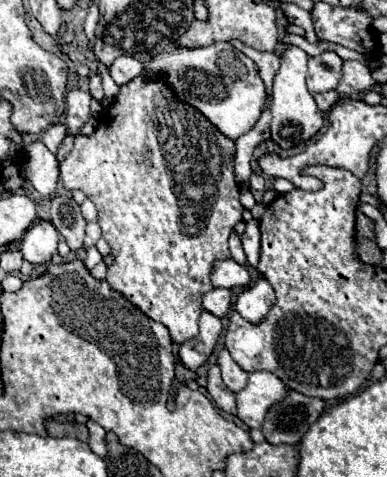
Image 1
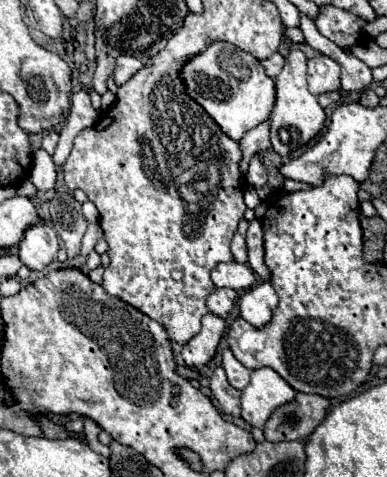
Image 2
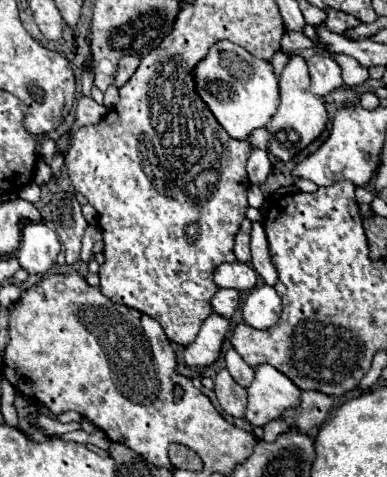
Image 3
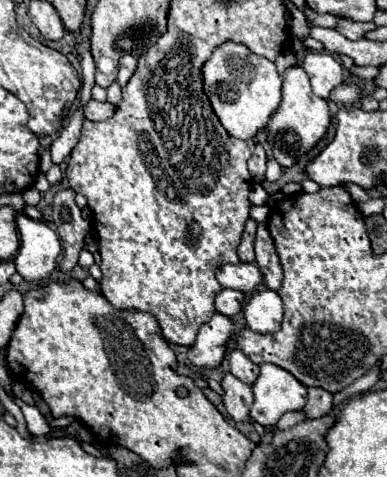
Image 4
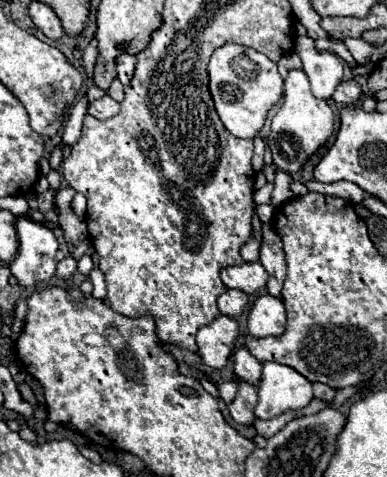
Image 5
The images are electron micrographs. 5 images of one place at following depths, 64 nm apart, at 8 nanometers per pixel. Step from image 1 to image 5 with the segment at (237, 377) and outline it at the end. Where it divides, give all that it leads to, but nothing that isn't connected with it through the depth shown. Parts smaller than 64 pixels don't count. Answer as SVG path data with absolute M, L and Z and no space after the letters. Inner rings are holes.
M238 348L234 352L234 374L240 380L256 386L262 376L262 364L246 348Z

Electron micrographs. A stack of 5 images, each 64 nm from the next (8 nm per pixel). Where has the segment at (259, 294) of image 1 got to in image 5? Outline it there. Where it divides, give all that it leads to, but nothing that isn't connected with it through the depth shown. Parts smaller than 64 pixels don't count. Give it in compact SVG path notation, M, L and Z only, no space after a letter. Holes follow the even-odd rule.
M260 294L248 312L248 332L256 338L280 336L286 324L286 310L280 298Z

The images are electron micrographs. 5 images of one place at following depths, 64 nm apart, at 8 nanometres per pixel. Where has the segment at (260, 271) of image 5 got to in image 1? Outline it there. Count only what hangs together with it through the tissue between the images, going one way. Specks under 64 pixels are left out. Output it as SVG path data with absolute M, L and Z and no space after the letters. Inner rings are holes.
M232 258L218 260L212 268L212 286L214 288L236 288L248 286L250 274L244 266L236 264Z

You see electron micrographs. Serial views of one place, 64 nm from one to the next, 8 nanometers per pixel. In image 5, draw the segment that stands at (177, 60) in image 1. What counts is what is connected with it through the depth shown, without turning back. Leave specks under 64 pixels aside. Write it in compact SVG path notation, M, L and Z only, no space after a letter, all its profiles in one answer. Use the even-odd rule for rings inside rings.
M224 44L214 50L208 64L208 74L210 94L224 128L236 138L256 138L266 122L268 110L282 96L282 78L276 64L248 46Z

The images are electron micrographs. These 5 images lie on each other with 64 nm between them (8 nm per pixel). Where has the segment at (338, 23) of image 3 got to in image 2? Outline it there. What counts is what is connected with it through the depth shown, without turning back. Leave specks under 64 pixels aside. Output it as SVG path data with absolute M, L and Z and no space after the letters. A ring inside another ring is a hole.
M320 6L320 14L316 18L316 28L322 36L338 44L340 48L354 48L362 40L362 28L366 20L360 16L340 10L334 6Z

